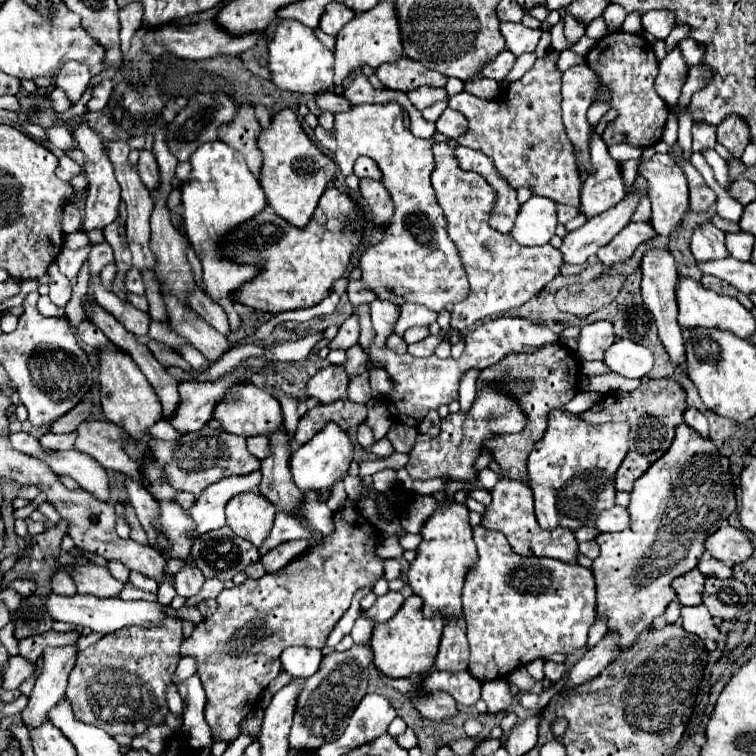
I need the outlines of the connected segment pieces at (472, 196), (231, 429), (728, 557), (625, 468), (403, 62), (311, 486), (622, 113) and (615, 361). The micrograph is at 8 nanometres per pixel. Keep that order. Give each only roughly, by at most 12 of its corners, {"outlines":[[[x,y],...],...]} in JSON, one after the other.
{"outlines":[[[433,144],[437,202],[469,296],[451,328],[529,302],[559,274],[551,244],[489,226],[497,196]],[[253,384],[243,402],[217,402],[223,432],[267,436],[283,422],[273,394]],[[723,524],[705,550],[731,566],[753,554],[747,534]],[[647,380],[607,394],[579,418],[623,420],[629,452],[615,488],[633,482],[669,450],[683,422],[683,386]],[[411,58],[383,64],[375,74],[401,92],[443,88],[443,74],[423,70]],[[327,424],[299,446],[289,468],[301,492],[347,476],[349,434]],[[613,32],[587,64],[619,116],[607,146],[661,140],[669,108],[657,58],[639,34]],[[615,340],[603,362],[625,378],[643,378],[653,354],[631,340]]]}

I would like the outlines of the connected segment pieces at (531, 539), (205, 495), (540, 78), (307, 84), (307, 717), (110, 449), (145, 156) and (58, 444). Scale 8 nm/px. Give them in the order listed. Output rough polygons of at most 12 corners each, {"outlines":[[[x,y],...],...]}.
{"outlines":[[[501,478],[481,524],[519,556],[577,562],[571,530],[543,530],[531,488]],[[261,472],[223,478],[195,496],[193,538],[223,528],[225,504],[261,482]],[[559,52],[497,100],[461,92],[461,146],[513,190],[579,206]],[[281,20],[267,42],[277,88],[333,88],[333,52],[305,24]],[[373,652],[323,658],[295,704],[289,742],[317,750],[343,734],[367,694]],[[111,422],[77,428],[75,448],[103,468],[143,482],[141,464],[123,442],[131,436]],[[141,150],[139,176],[153,192],[161,184],[153,152]],[[43,434],[41,444],[51,450],[71,450],[71,434]]]}

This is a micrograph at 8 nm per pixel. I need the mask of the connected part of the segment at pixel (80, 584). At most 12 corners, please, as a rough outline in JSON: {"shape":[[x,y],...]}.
{"shape":[[75,564],[79,594],[119,596],[123,584],[105,566]]}

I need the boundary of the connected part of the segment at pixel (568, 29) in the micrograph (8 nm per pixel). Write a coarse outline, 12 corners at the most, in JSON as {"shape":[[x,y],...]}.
{"shape":[[567,18],[563,28],[569,44],[577,44],[585,34],[587,26]]}

